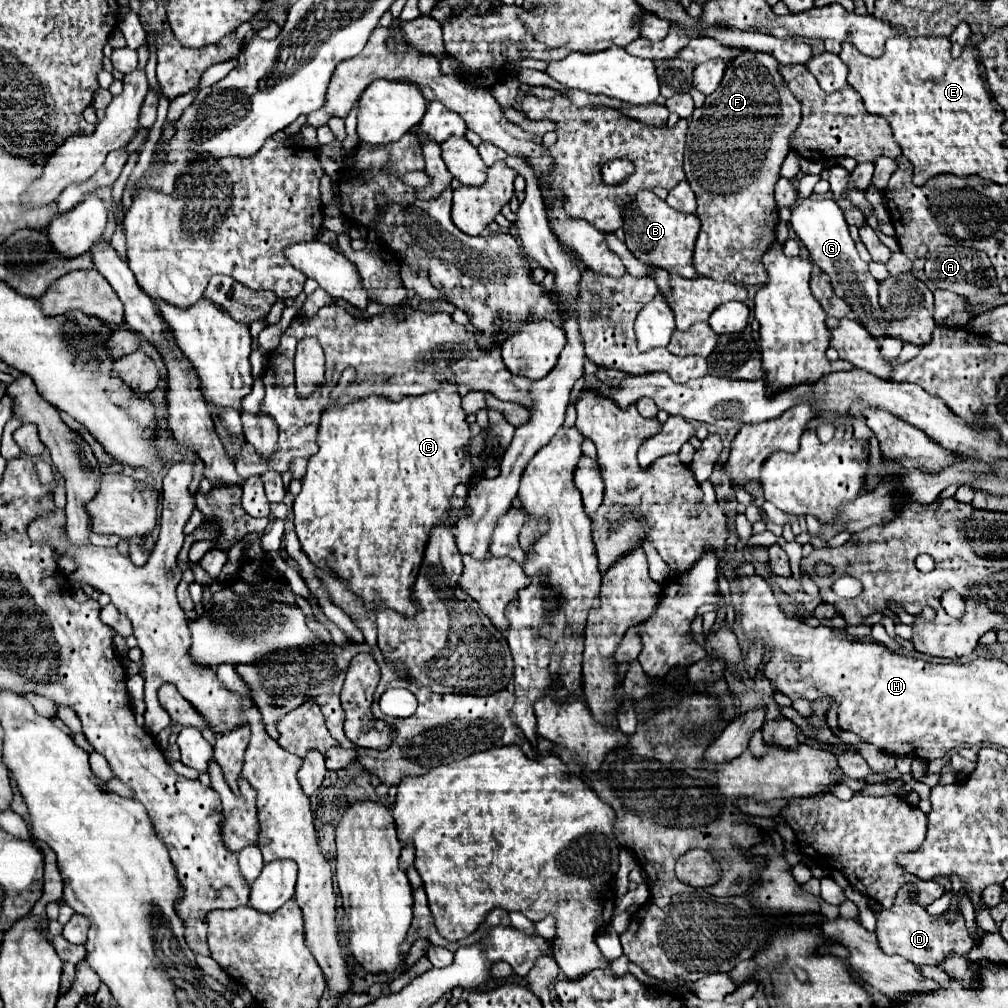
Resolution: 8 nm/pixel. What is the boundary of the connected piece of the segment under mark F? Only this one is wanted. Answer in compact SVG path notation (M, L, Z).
M745 50L727 64L719 90L705 98L701 108L695 108L689 118L685 142L685 176L697 196L695 214L701 220L701 230L693 250L693 266L701 276L715 280L731 280L735 284L765 284L767 274L761 264L761 254L775 242L775 226L779 220L773 188L779 180L781 164L791 152L789 138L801 122L801 102L789 92L789 86L779 76L779 62L767 52Z

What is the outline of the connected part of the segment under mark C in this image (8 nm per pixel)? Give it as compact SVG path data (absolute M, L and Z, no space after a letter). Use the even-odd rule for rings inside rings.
M347 368L343 374L341 374L341 380L339 384L333 388L331 392L331 400L329 400L329 406L325 408L323 416L321 416L321 426L319 426L319 436L317 436L317 444L319 444L319 452L315 456L309 458L309 464L307 464L307 474L303 478L303 488L301 492L295 496L295 502L293 502L293 514L295 514L295 532L299 536L299 542L301 542L301 550L309 556L309 560L319 566L319 568L331 568L339 578L347 580L349 582L349 588L363 598L365 606L367 608L393 608L401 614L407 614L407 616L413 616L415 612L415 606L413 606L413 600L411 600L411 584L415 582L417 578L417 572L419 572L419 564L423 560L423 550L425 550L425 544L427 544L427 538L429 538L429 530L431 526L435 526L439 520L445 518L445 514L449 512L449 498L453 494L453 488L463 482L463 480L469 480L475 470L473 470L473 464L471 460L467 458L467 444L471 440L471 432L469 432L469 424L465 422L465 410L461 408L461 396L457 394L457 386L455 384L441 384L439 390L433 390L425 396L405 396L401 398L399 402L393 402L385 396L367 396L367 398L361 398L361 400L351 400L347 402L345 406L337 404L339 398L345 394L347 386L353 382L353 368Z

